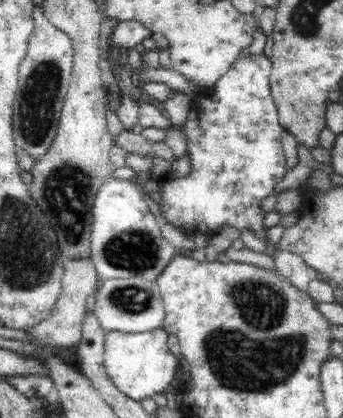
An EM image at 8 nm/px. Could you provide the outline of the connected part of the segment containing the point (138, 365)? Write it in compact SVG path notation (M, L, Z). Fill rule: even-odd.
M164 328L140 334L106 332L104 338L104 368L122 394L140 402L146 396L152 398L156 392L166 392L170 388L178 358L168 350L168 332Z

